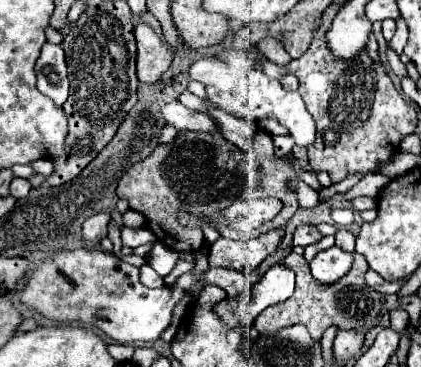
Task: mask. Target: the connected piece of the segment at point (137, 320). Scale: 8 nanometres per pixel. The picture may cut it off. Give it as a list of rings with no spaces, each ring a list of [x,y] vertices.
[[[62,249],[54,251],[50,259],[44,259],[40,267],[30,273],[18,299],[40,317],[90,323],[120,345],[154,341],[170,325],[172,309],[184,291],[176,285],[148,289],[138,277],[138,267],[132,267],[114,253],[100,249]]]

